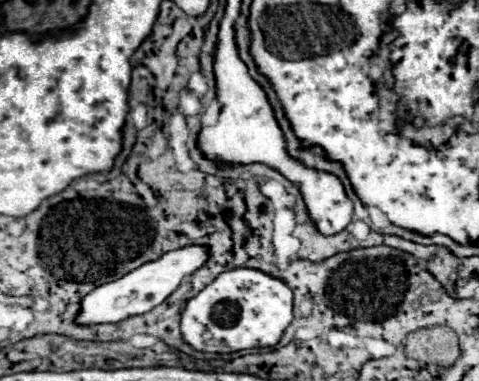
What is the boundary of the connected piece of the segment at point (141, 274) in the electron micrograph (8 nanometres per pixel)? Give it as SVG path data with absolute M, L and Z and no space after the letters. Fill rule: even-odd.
M186 246L186 248L174 250L174 252L166 252L162 258L142 264L140 268L122 276L120 280L102 284L102 286L94 288L92 292L88 292L80 300L80 310L74 316L74 322L78 326L116 324L126 318L150 312L154 306L162 304L178 288L178 284L184 276L198 270L206 262L206 258L208 258L208 254L206 254L206 248L202 248L202 246Z

